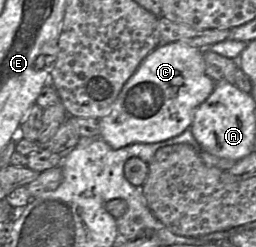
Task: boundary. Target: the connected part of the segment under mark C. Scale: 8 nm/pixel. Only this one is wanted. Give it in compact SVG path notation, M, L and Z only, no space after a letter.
M185 42L159 45L124 84L109 114L97 119L99 137L119 149L178 136L191 127L194 111L211 95L215 84L206 72L203 49Z

